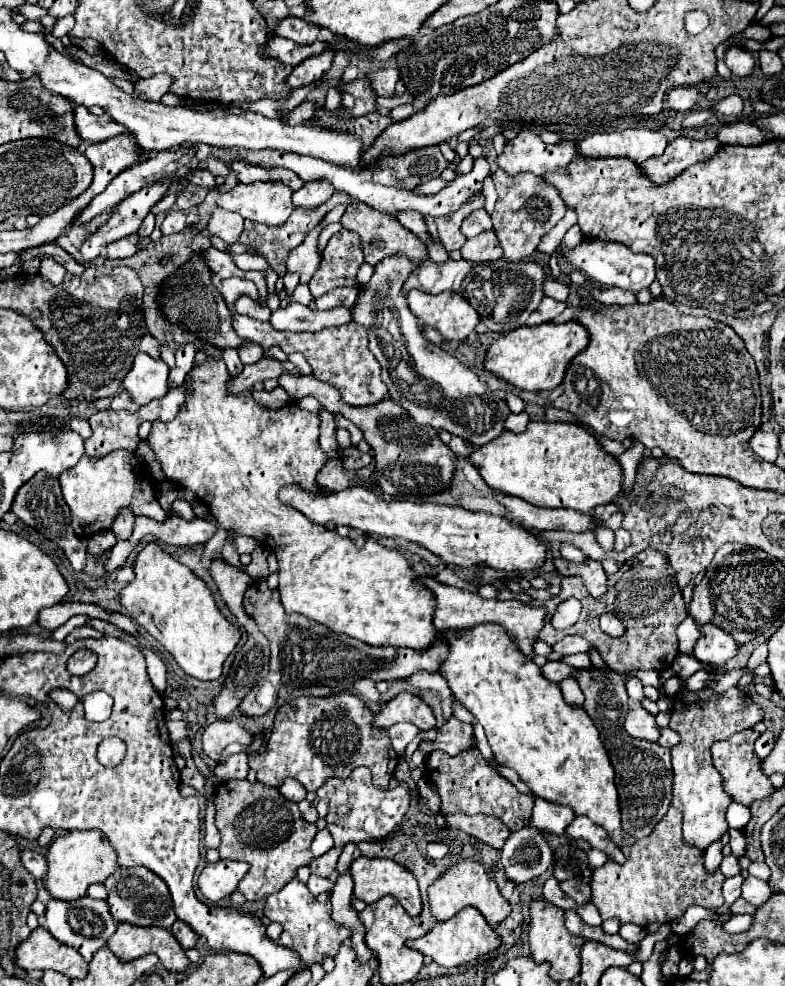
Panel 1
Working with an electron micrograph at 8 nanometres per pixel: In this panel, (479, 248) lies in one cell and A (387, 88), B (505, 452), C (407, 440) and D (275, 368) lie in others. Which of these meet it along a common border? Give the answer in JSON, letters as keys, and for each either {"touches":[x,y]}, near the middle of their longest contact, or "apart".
{"A":"apart","B":"apart","C":"apart","D":"apart"}

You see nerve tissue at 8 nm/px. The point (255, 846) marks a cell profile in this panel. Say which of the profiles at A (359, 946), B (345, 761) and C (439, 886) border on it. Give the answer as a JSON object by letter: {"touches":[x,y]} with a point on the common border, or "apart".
{"A":"apart","B":{"touches":[267,784]},"C":"apart"}

